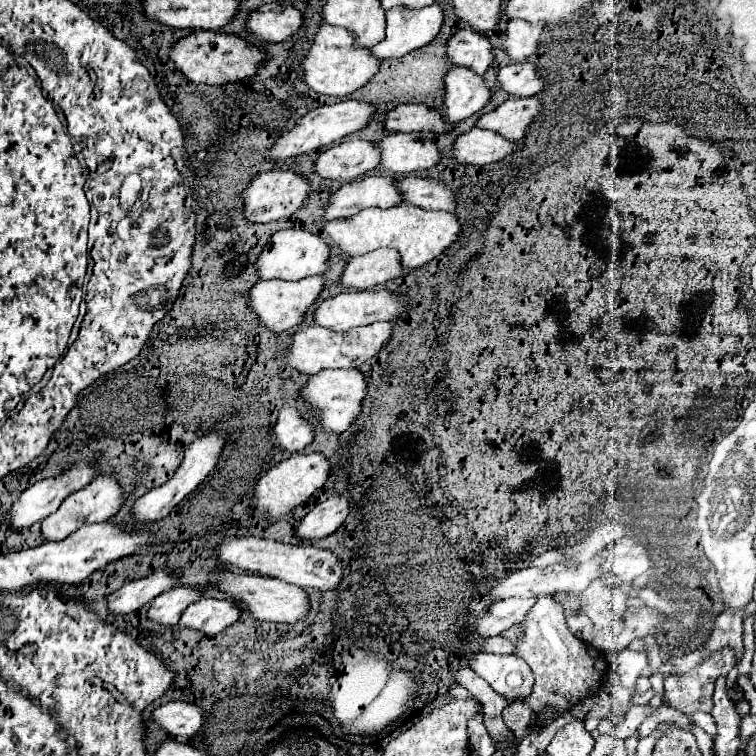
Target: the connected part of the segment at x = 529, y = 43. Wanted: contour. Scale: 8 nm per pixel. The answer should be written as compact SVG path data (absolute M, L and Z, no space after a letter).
M509 20L501 32L501 50L513 62L527 60L539 44L541 24L529 24L523 20Z

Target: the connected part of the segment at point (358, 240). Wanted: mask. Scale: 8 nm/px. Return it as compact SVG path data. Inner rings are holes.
M399 204L393 208L367 208L351 218L331 220L323 226L323 234L337 246L345 256L361 256L377 248L393 248L399 252L403 266L409 270L423 266L437 258L459 234L461 226L451 212L421 210L411 204Z

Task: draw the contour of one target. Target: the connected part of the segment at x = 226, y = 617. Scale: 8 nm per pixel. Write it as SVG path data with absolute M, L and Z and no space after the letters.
M205 600L193 602L183 610L179 618L179 628L191 628L207 636L215 636L227 626L231 626L241 614L241 608L231 600Z

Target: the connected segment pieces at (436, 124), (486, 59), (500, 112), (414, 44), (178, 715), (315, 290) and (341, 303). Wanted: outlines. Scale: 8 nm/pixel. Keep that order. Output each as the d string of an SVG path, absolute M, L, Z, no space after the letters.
M397 104L383 118L383 126L393 132L447 132L451 124L421 104Z
M457 30L447 40L447 58L455 66L465 66L469 70L475 70L475 74L483 74L491 62L493 62L493 46L485 36L481 36L475 30Z
M509 98L501 106L491 112L485 112L477 120L477 128L495 130L495 134L503 134L503 138L517 140L525 134L533 116L539 112L539 98Z
M437 4L407 10L393 8L387 10L387 28L383 42L371 48L371 54L379 60L401 58L425 44L429 44L443 24L443 10Z
M173 700L153 710L151 722L155 722L171 736L191 738L203 728L203 712L193 704L187 704L183 700Z
M309 276L301 280L259 280L251 290L247 292L247 306L249 310L259 318L259 324L267 328L269 332L283 332L293 326L297 326L303 320L305 310L317 300L321 288L323 288L323 278L321 276Z
M351 290L351 292L341 292L333 298L323 300L317 310L313 312L313 324L331 328L331 330L349 330L355 326L365 326L373 324L377 320L397 320L401 314L407 312L407 298L405 296L395 296L387 290Z

